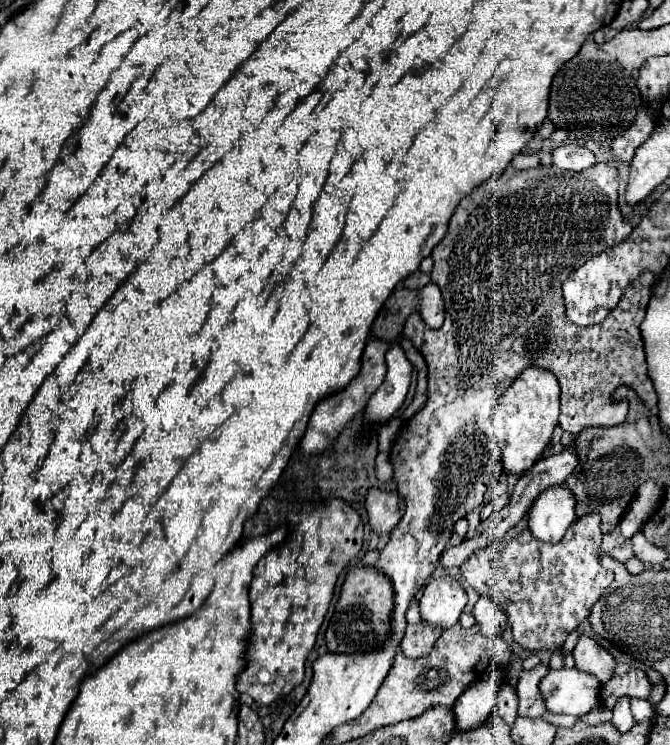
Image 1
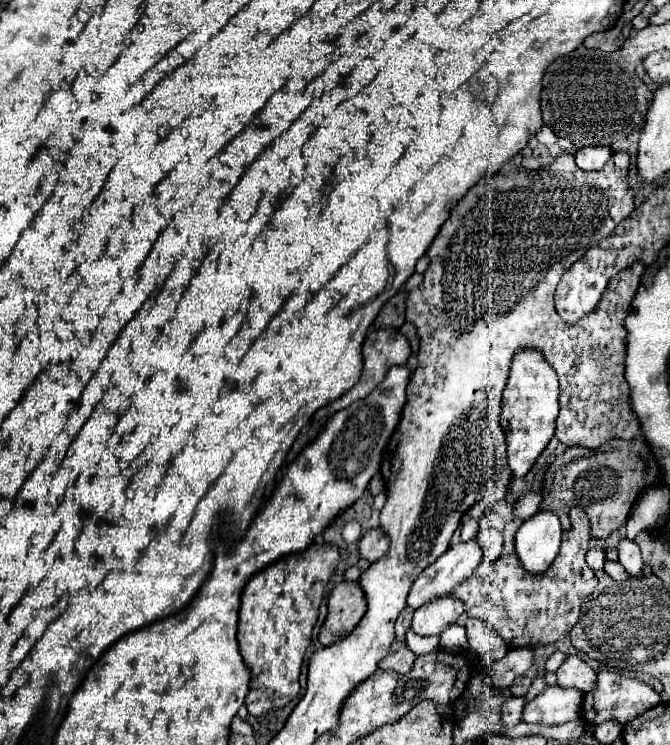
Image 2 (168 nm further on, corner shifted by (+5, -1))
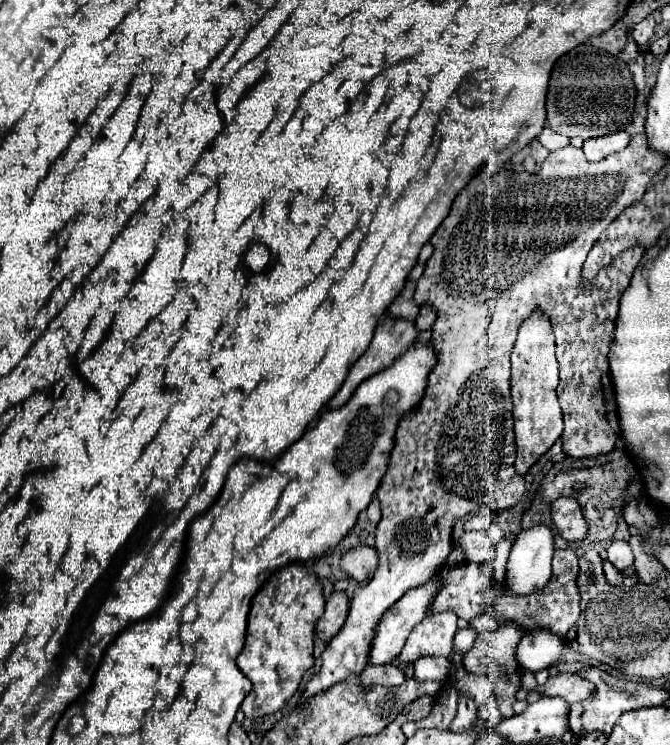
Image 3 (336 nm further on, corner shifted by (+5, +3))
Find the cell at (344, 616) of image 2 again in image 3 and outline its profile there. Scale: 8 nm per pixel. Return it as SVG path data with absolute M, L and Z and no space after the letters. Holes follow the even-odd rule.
M333 591L327 597L325 613L319 617L319 621L315 625L315 633L321 641L327 643L333 635L337 635L341 631L347 615L349 615L349 603L351 601L349 601L345 591Z

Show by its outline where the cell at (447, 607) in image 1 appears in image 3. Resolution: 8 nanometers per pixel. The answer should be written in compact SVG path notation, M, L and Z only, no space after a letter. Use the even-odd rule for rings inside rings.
M453 611L427 613L425 619L413 627L399 655L401 663L413 663L423 655L449 657L455 631L457 631L457 615Z

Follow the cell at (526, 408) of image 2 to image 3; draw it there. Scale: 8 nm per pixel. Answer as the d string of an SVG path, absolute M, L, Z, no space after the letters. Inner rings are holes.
M535 311L518 331L517 341L511 353L511 397L513 397L513 429L515 429L515 445L517 473L525 475L529 467L559 439L563 431L563 417L557 399L559 385L559 363L555 357L555 339L551 331L549 319Z

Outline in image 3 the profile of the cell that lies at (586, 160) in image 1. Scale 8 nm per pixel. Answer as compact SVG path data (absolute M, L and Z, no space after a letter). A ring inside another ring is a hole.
M617 131L617 133L605 135L605 137L587 139L583 143L583 153L585 153L587 161L601 161L601 159L605 159L611 153L625 149L627 143L629 143L629 139L631 137L629 137L627 131Z

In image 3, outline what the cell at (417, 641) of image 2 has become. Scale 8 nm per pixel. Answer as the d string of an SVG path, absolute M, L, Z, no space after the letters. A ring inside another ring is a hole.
M421 657L421 661L415 661L413 665L415 665L415 677L421 681L425 679L443 681L451 667L451 663L443 657Z

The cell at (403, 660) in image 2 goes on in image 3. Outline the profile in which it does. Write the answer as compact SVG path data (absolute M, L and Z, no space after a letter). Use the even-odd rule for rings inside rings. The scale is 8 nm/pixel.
M367 665L361 673L361 685L385 685L395 687L405 681L405 667L395 665Z

